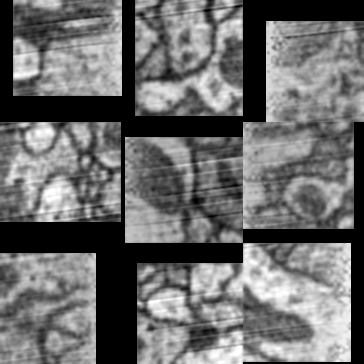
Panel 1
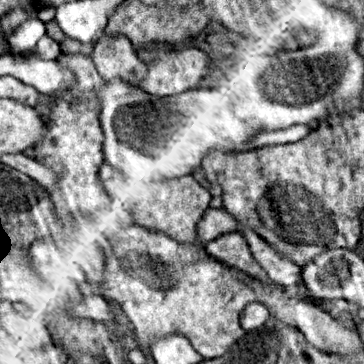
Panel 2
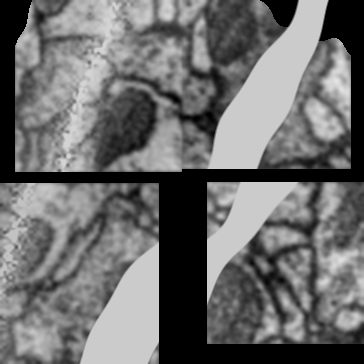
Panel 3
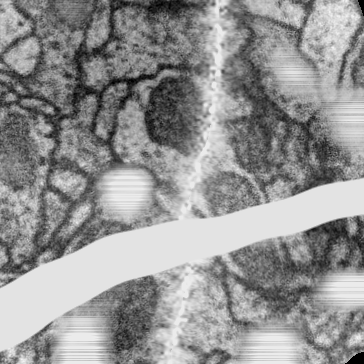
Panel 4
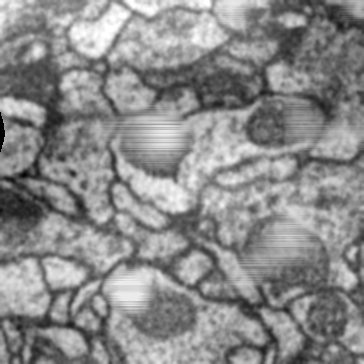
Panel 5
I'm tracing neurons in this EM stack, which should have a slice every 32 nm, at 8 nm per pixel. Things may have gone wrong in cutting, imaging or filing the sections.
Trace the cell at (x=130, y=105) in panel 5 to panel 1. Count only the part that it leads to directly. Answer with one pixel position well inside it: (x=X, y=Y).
(x=207, y=278)

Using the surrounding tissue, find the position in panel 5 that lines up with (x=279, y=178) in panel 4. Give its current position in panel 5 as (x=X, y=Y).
(x=268, y=75)

